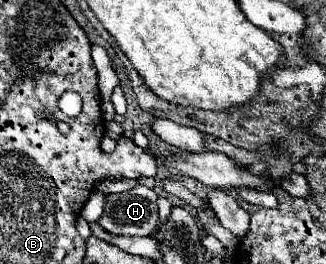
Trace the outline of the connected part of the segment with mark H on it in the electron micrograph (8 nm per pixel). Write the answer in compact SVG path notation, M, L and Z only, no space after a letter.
M142 185L130 191L108 195L104 215L98 225L112 235L152 235L158 227L158 195Z

